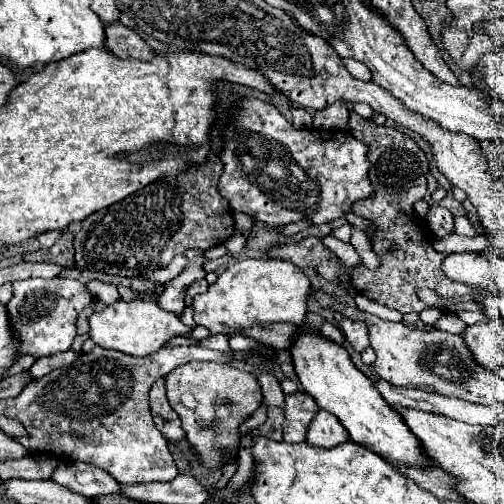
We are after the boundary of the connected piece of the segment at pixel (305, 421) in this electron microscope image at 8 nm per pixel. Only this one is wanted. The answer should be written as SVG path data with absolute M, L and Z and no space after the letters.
M293 392L285 396L285 422L283 422L283 440L287 443L297 443L305 440L309 422L319 412L319 406L307 392Z

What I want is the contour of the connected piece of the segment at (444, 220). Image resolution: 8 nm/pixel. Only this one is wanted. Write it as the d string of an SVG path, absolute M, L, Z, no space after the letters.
M431 208L427 214L427 222L429 228L433 230L435 236L445 236L445 234L453 234L453 214L447 208Z

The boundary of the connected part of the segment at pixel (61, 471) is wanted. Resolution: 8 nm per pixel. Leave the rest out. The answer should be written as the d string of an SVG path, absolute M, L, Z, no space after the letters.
M59 462L53 472L53 482L69 486L69 490L85 496L109 496L121 494L121 484L105 470L85 462Z

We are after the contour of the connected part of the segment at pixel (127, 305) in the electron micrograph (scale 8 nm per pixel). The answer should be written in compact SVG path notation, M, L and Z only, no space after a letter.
M135 300L135 302L115 302L107 306L103 312L93 314L89 318L91 330L89 336L95 340L97 346L113 348L123 354L131 356L149 356L155 350L159 350L163 344L167 344L175 336L185 336L193 330L193 326L187 326L181 322L181 318L173 312L165 312L159 308L155 300Z

